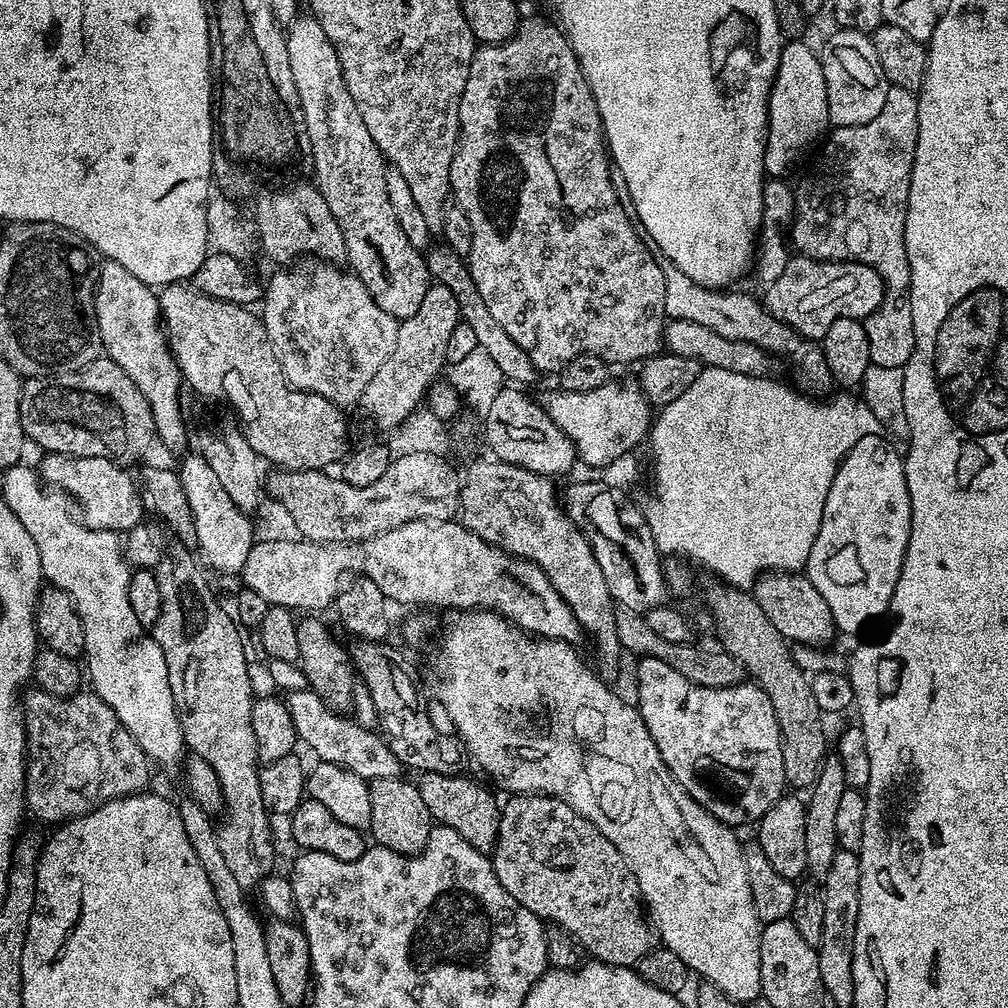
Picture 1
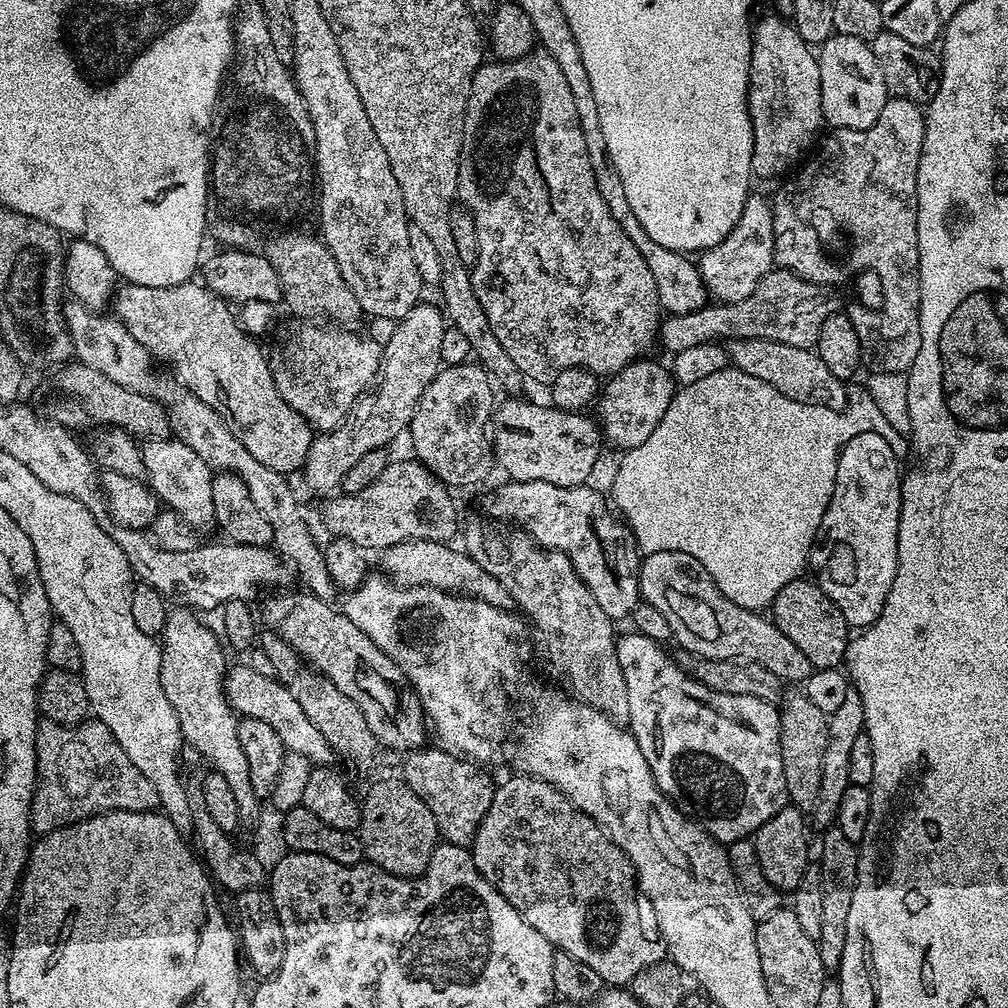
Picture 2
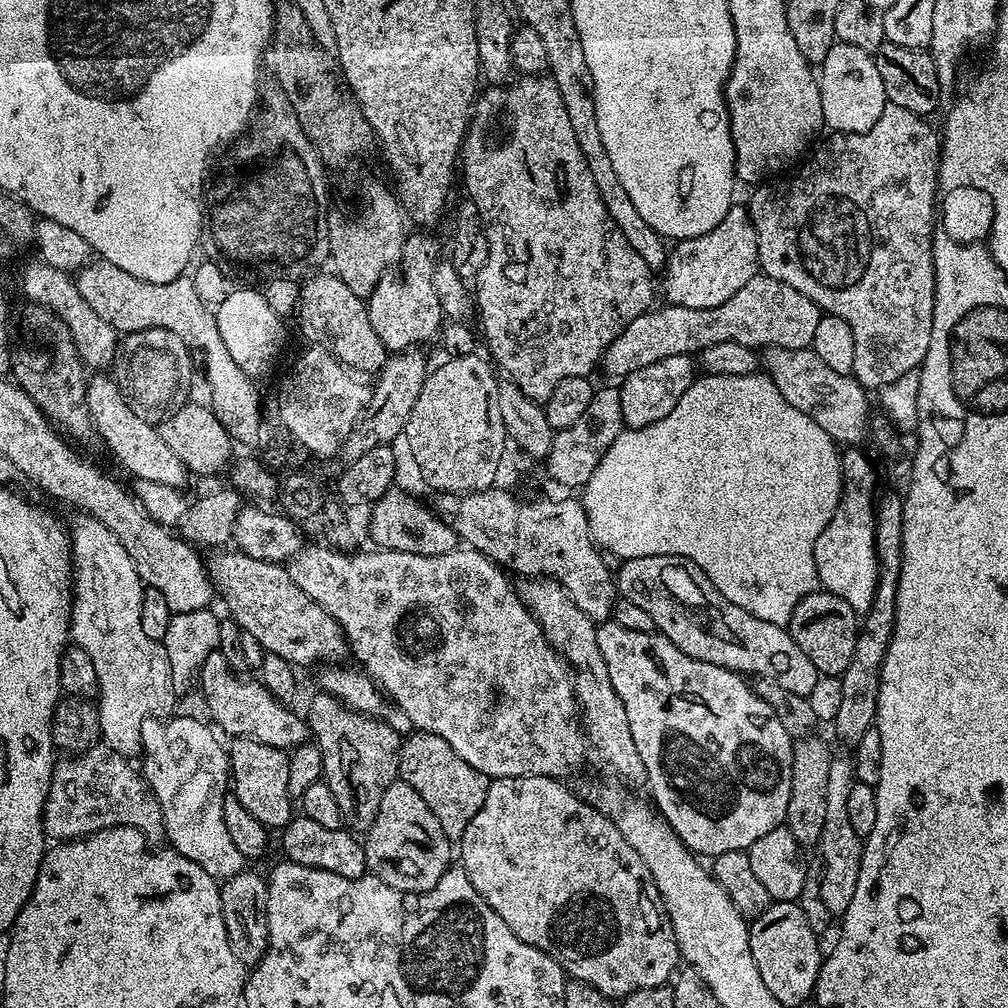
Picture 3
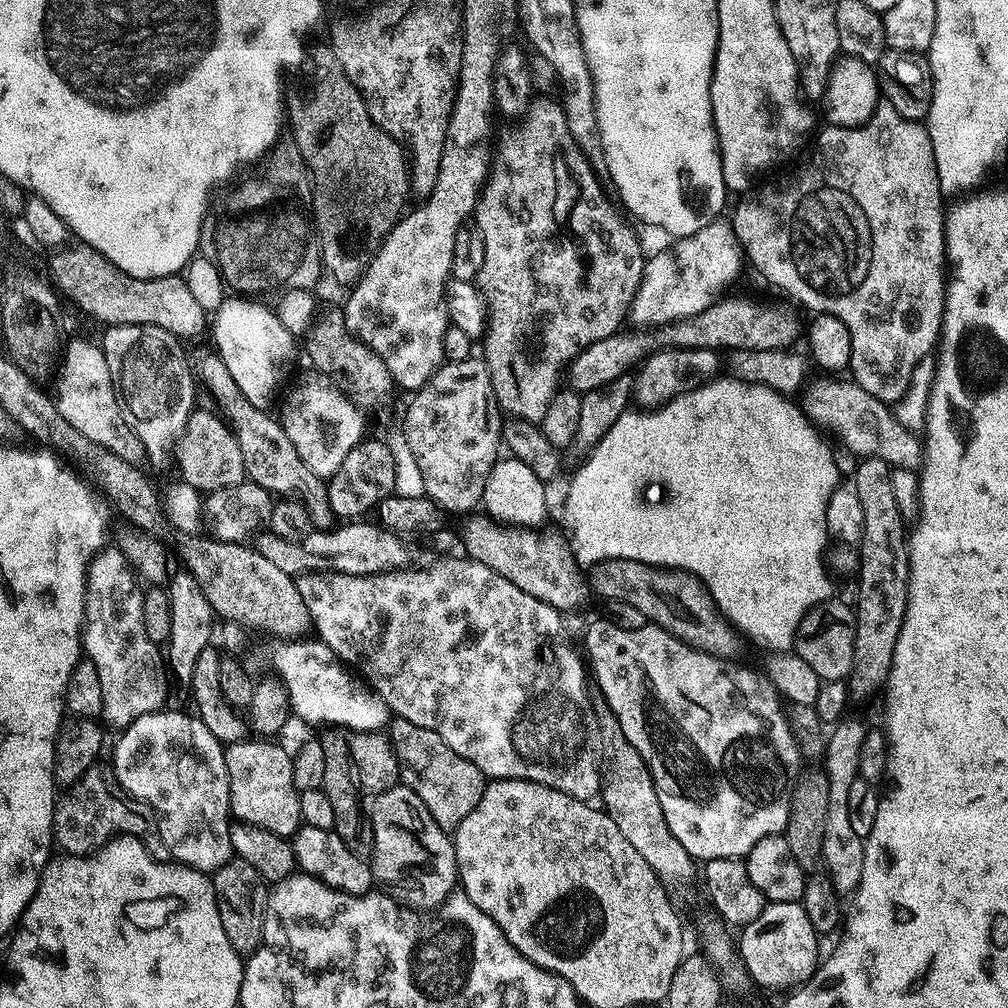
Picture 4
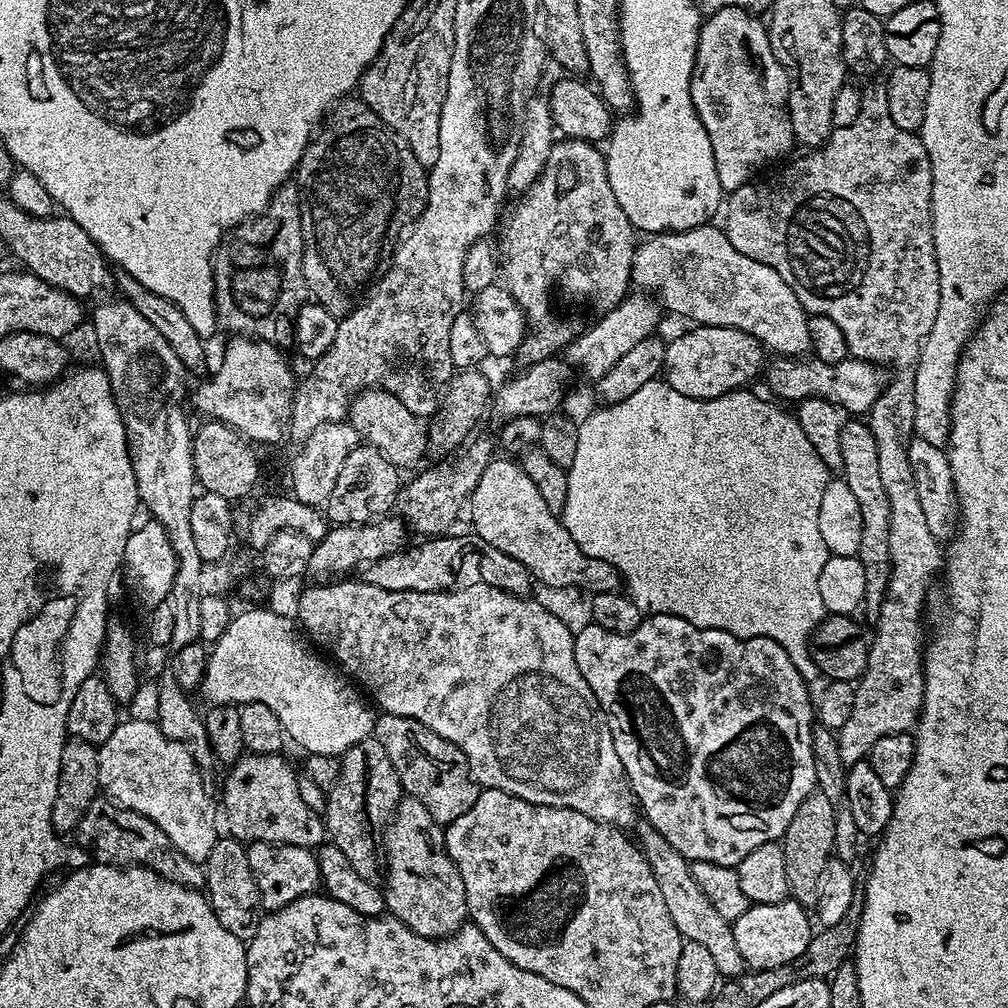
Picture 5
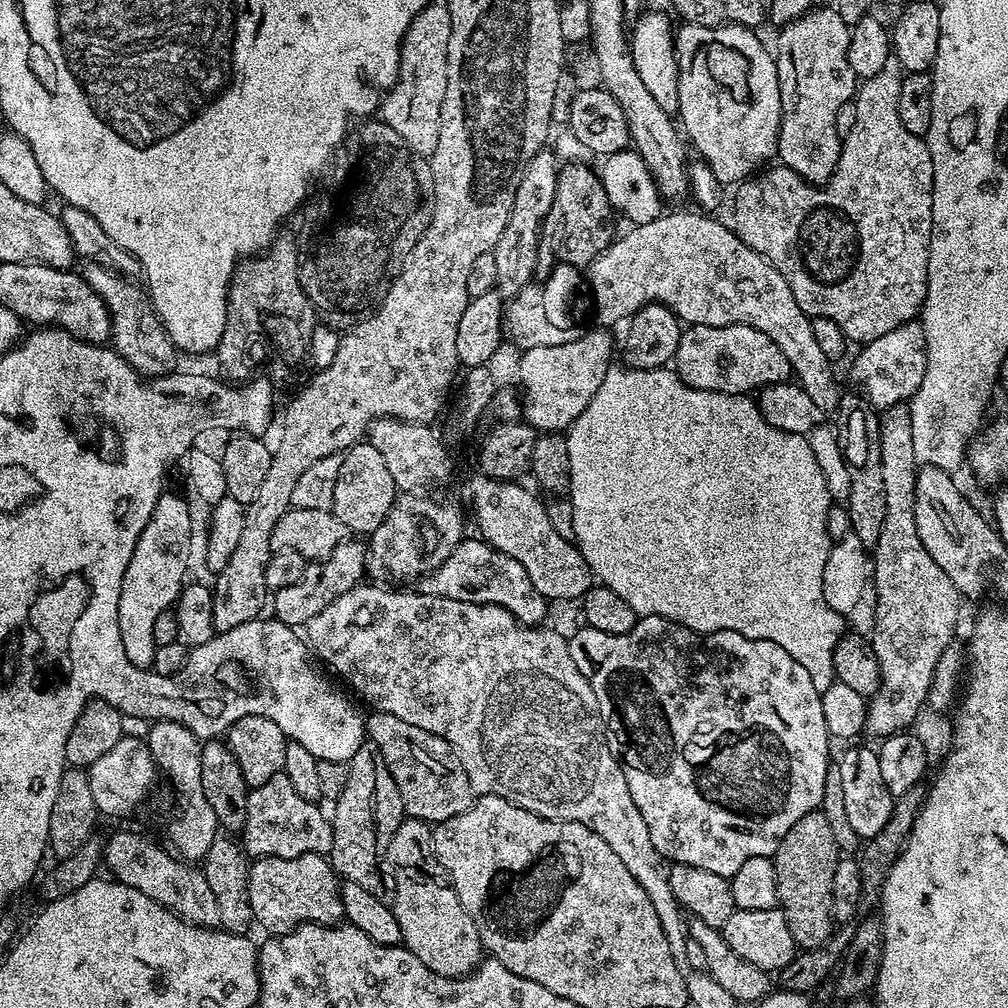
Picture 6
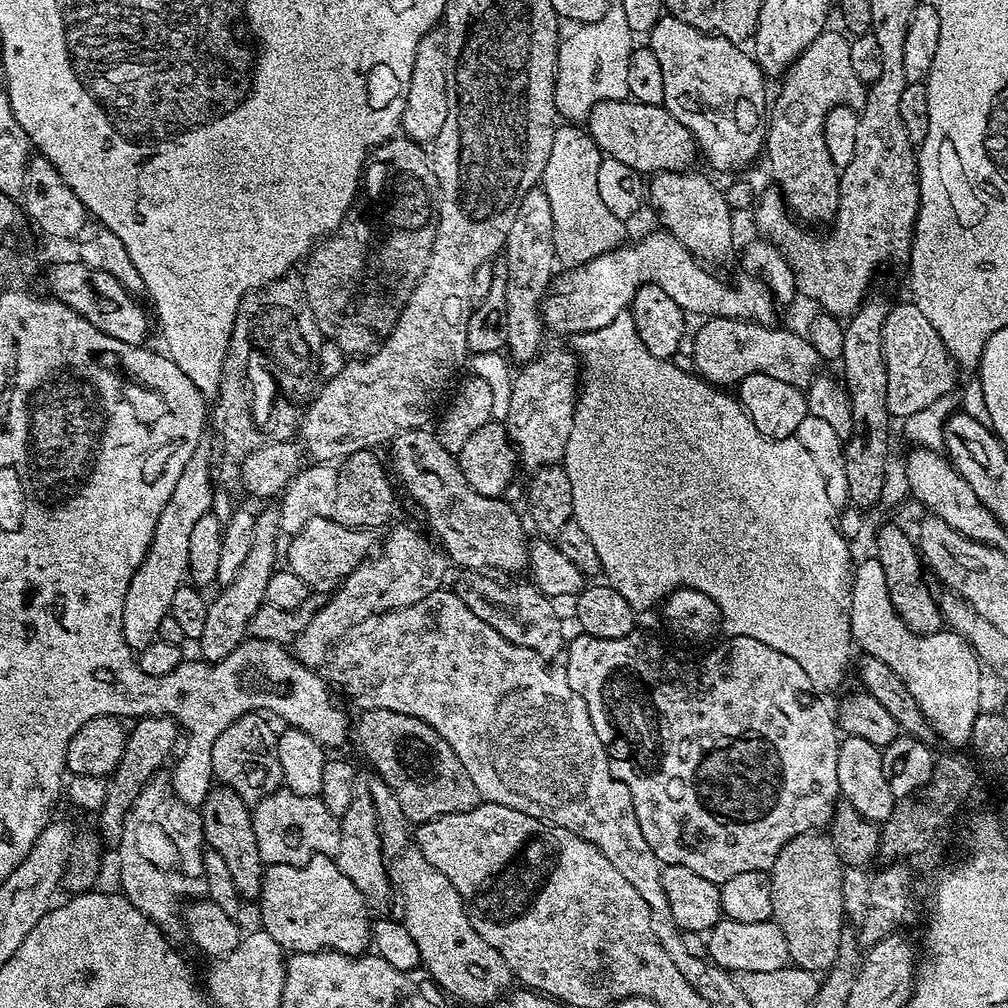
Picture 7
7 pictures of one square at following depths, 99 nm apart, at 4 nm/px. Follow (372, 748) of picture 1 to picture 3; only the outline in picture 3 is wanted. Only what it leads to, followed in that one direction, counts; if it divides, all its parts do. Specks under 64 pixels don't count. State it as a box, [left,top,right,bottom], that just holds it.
[198,650,310,750]

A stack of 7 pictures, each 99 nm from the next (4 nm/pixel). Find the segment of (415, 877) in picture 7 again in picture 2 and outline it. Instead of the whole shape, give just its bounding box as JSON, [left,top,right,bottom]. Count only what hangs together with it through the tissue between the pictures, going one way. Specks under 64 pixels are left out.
[358,778,438,878]

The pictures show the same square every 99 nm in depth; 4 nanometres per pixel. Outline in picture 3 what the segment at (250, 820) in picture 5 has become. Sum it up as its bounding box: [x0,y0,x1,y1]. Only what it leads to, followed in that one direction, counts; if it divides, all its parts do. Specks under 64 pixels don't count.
[226,736,294,829]

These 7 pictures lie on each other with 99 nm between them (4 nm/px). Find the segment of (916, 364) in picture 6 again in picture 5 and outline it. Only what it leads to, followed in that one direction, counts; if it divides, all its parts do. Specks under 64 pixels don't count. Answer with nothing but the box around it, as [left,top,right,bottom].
[766,355,886,414]

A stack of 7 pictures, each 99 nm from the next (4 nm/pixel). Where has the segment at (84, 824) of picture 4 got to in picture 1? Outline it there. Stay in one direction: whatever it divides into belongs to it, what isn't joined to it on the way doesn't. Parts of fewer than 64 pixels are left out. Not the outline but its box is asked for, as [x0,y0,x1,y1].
[22,687,150,826]

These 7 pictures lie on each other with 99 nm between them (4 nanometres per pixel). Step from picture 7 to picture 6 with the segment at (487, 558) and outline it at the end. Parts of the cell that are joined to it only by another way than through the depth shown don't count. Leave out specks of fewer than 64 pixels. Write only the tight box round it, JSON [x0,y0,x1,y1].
[366,418,452,493]

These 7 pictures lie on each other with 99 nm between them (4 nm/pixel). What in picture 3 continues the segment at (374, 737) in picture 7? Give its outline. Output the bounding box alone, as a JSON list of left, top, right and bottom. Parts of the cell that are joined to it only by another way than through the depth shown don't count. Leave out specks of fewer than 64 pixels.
[399,730,490,842]

